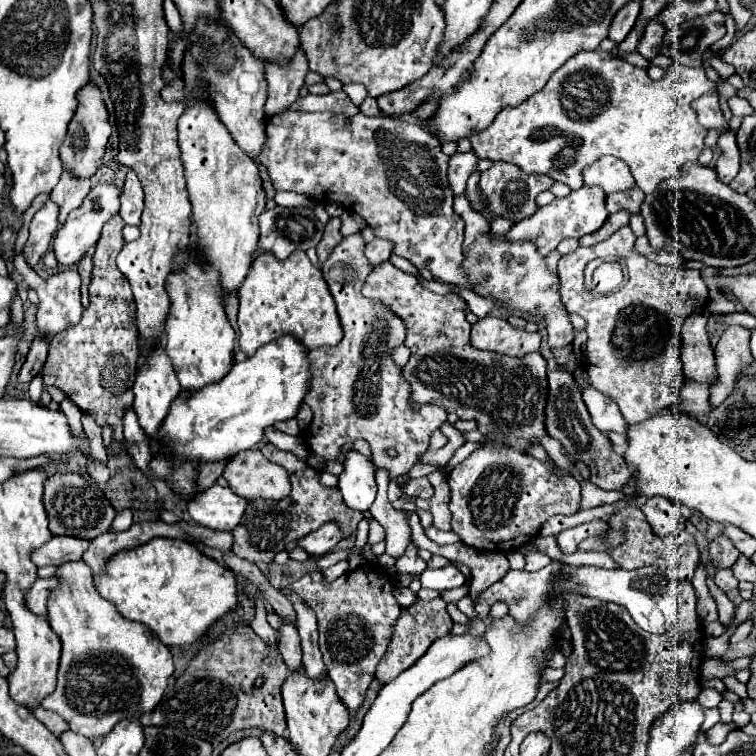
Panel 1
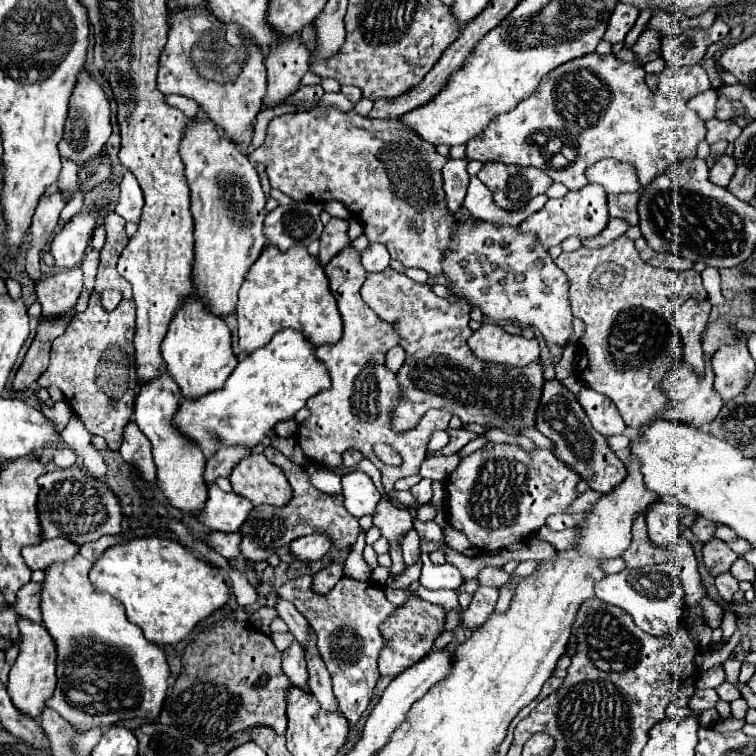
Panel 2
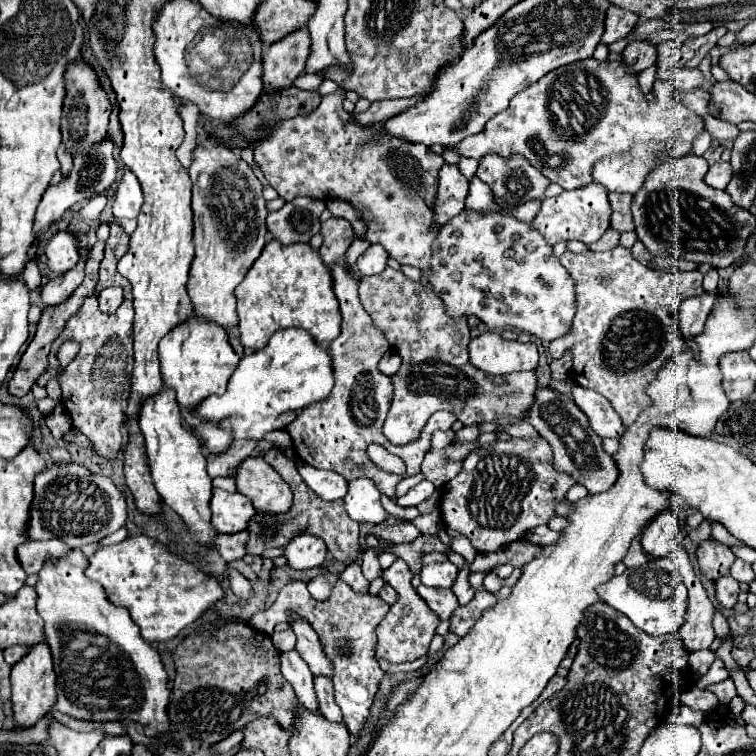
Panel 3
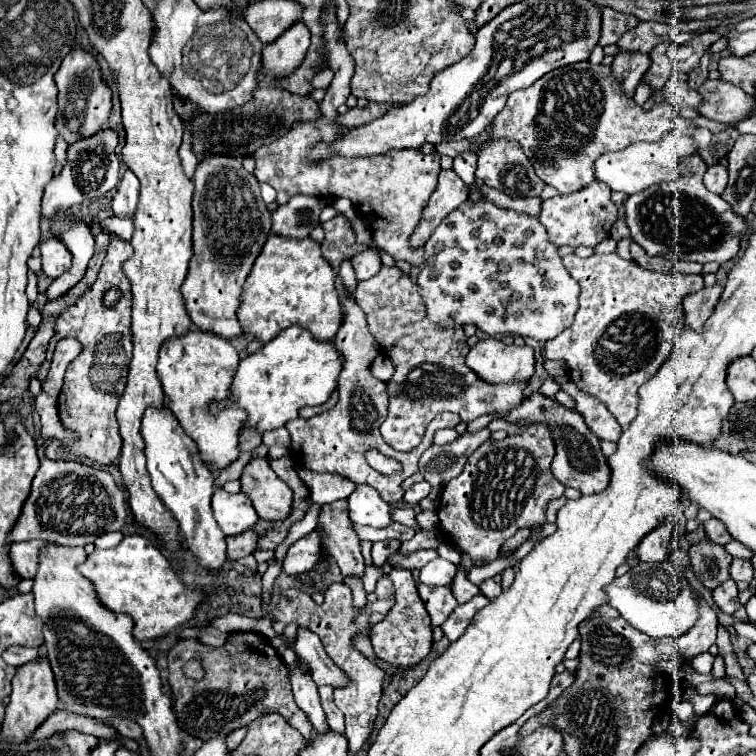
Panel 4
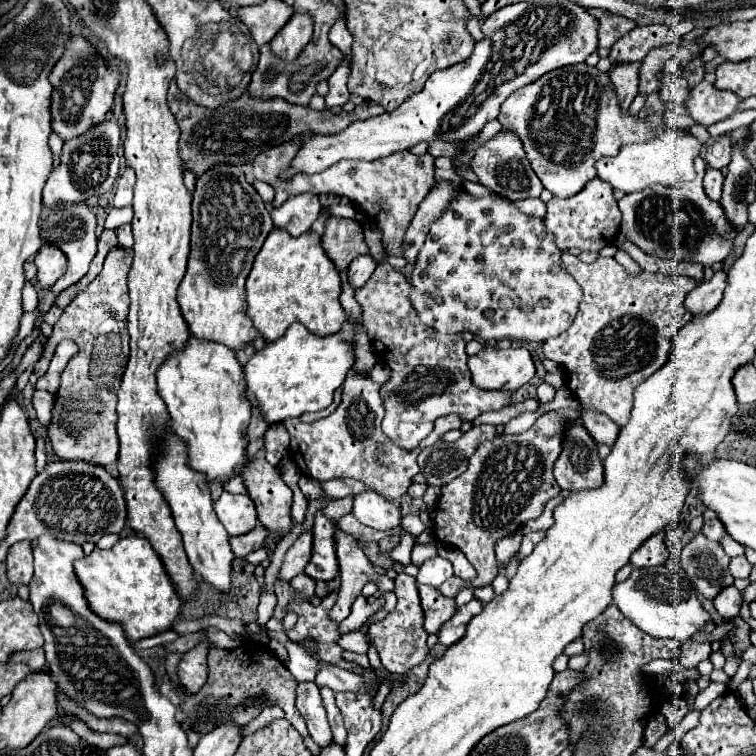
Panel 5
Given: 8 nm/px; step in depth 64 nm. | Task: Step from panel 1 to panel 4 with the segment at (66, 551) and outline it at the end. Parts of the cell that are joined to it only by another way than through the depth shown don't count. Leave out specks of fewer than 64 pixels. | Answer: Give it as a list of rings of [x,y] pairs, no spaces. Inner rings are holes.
[[[28,540],[28,542],[16,542],[10,546],[10,560],[12,560],[12,572],[20,578],[32,578],[36,574],[38,564],[38,550],[40,544],[46,544],[44,540]]]

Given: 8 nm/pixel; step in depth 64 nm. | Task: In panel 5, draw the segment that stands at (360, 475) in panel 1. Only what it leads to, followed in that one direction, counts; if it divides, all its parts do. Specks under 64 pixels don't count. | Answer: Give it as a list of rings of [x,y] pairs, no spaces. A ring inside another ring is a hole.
[[[362,492],[354,498],[352,514],[360,524],[370,526],[374,530],[392,530],[402,522],[402,510],[394,502],[386,500],[376,492]]]

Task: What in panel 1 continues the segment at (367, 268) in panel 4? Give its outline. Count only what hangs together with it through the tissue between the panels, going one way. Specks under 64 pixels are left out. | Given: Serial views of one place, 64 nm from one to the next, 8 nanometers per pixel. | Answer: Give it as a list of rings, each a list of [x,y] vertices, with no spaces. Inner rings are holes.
[[[374,238],[370,244],[366,244],[366,250],[364,250],[368,262],[372,268],[380,266],[382,262],[386,262],[392,254],[392,244],[388,240],[380,240],[380,238]]]

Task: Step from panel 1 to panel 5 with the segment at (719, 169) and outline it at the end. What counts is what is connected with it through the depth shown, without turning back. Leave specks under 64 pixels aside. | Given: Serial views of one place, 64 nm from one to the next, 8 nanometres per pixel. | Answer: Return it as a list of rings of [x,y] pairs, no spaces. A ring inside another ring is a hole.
[[[712,168],[706,170],[706,176],[704,176],[704,190],[706,190],[706,196],[710,200],[720,200],[720,194],[722,194],[722,184],[724,184],[724,176],[722,172],[714,172]]]

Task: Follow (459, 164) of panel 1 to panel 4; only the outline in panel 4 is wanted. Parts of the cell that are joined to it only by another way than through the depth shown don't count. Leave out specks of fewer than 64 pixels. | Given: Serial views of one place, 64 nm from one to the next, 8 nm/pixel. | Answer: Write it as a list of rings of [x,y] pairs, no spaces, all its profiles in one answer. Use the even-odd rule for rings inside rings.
[[[442,170],[438,186],[424,206],[422,218],[410,236],[410,248],[424,246],[432,234],[432,228],[436,228],[436,224],[440,224],[440,220],[444,220],[444,216],[448,216],[448,212],[458,208],[464,200],[468,200],[466,184],[454,174],[454,170]]]

